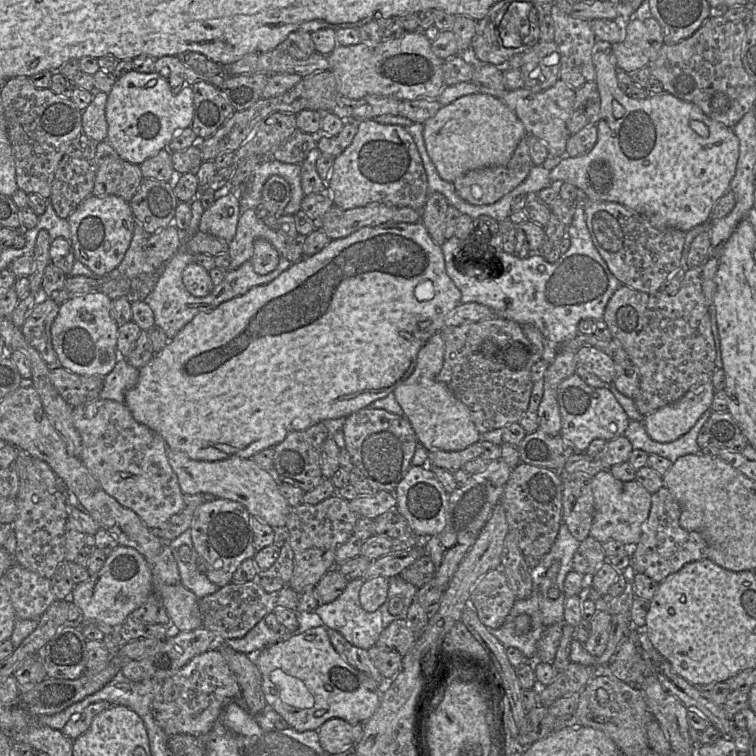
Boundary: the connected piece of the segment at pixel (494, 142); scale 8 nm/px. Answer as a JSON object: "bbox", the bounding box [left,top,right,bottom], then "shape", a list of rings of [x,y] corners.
{"bbox":[423,92,526,183],"shape":[[[480,92],[461,96],[442,106],[433,117],[423,123],[423,137],[427,153],[439,176],[452,183],[470,170],[506,165],[526,135],[523,123],[502,99]]]}

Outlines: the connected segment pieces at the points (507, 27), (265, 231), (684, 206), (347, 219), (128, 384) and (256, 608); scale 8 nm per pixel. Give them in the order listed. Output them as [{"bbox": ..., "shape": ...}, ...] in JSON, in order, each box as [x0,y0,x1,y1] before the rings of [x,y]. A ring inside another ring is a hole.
[{"bbox":[498,1,540,48],"shape":[[[513,1],[509,4],[498,27],[506,48],[518,48],[532,41],[540,41],[540,22],[530,3]]]},{"bbox":[228,209,286,271],"shape":[[[255,209],[243,212],[238,221],[236,235],[229,243],[231,263],[228,271],[236,270],[246,261],[251,260],[254,253],[254,241],[263,238],[269,241],[281,257],[285,257],[286,246],[276,230],[266,226],[257,217]]]},{"bbox":[550,41,739,232],"shape":[[[598,41],[598,47],[595,49],[592,56],[596,74],[595,82],[598,86],[601,100],[600,118],[596,124],[596,144],[588,154],[577,157],[564,158],[556,167],[554,167],[550,171],[550,180],[552,184],[569,182],[579,188],[583,192],[584,198],[586,199],[589,199],[591,201],[619,203],[626,208],[646,217],[651,225],[659,230],[675,228],[683,232],[687,232],[697,225],[708,222],[714,205],[729,190],[730,183],[735,175],[737,160],[739,156],[739,139],[732,131],[732,128],[728,128],[724,124],[710,119],[701,111],[701,109],[697,105],[680,100],[679,98],[665,91],[654,96],[648,96],[645,99],[641,100],[633,99],[629,95],[625,94],[618,85],[617,74],[619,69],[617,68],[609,51],[609,46],[612,45],[601,44]],[[691,121],[704,123],[709,130],[709,135],[707,137],[701,137],[700,135],[698,135],[691,128]]]},{"bbox":[317,203,398,240],"shape":[[[371,203],[366,206],[341,210],[333,205],[317,222],[331,240],[346,237],[365,226],[378,226],[392,220],[398,207]]]},{"bbox":[100,351,139,403],"shape":[[[118,351],[115,367],[104,377],[100,399],[123,403],[126,392],[136,386],[138,379],[139,369],[131,365]]]},{"bbox":[198,580,299,640],"shape":[[[257,580],[245,583],[231,582],[216,592],[199,599],[198,605],[202,617],[202,627],[214,632],[219,640],[238,639],[244,637],[260,620],[276,607],[296,610],[299,594],[288,585],[282,589],[268,593]]]}]

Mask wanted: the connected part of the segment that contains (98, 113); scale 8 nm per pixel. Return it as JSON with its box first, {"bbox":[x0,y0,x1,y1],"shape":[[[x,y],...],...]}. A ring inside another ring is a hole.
{"bbox":[82,92,108,142],"shape":[[[93,92],[89,106],[82,111],[82,132],[96,142],[107,140],[106,104],[108,94]]]}

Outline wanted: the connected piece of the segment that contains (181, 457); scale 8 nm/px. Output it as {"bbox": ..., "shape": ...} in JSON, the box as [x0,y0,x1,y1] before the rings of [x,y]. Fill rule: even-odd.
{"bbox":[167,448,291,529],"shape":[[[167,448],[168,462],[177,476],[183,494],[210,494],[215,499],[228,499],[241,504],[251,516],[273,529],[284,529],[291,506],[279,492],[274,474],[260,468],[252,459],[230,457],[218,461],[190,459],[181,451]]]}

